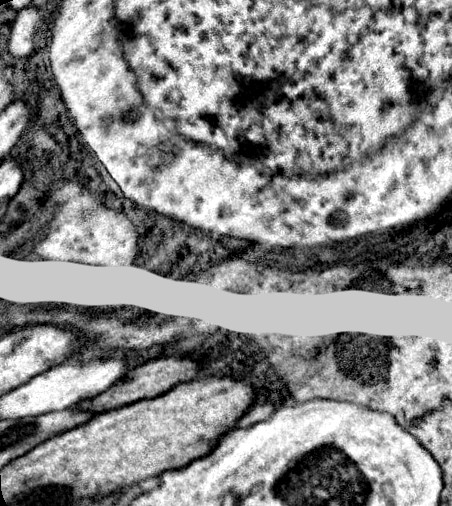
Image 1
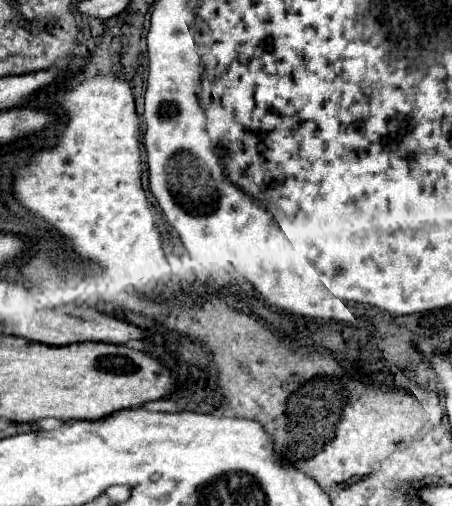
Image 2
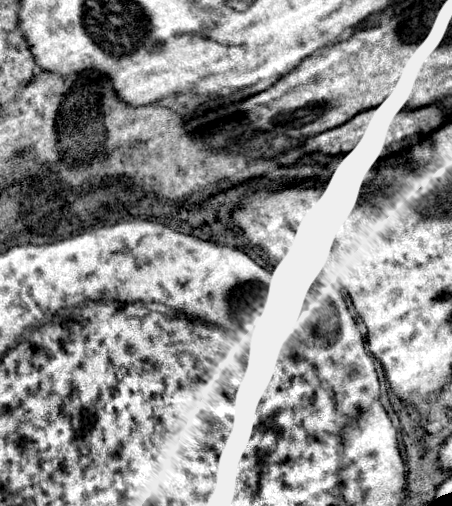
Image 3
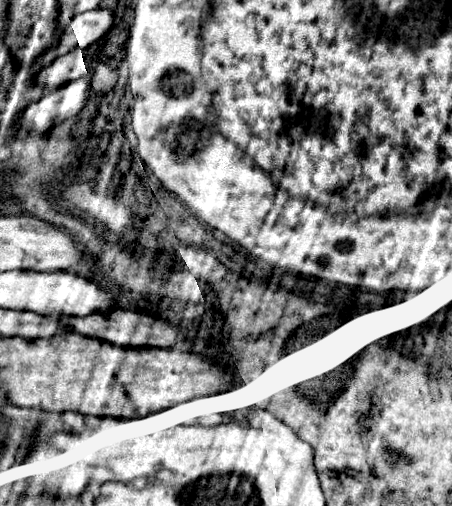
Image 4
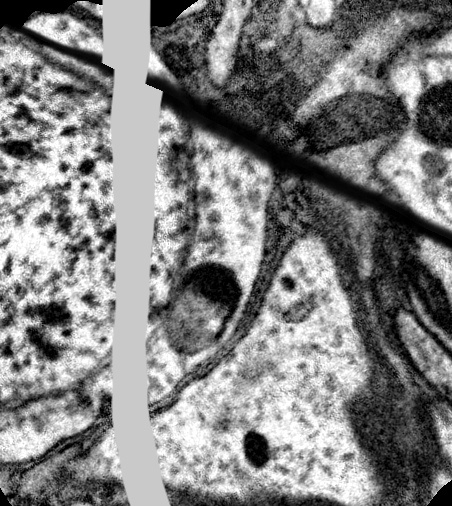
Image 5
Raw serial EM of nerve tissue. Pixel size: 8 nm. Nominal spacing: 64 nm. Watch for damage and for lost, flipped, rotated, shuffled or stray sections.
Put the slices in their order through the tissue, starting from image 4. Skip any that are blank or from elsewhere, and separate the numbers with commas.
4, 1, 2, 3, 5

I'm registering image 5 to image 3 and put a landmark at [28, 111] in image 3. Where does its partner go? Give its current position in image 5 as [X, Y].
[327, 67]

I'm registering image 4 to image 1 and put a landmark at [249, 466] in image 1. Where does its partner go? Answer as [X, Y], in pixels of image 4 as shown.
[168, 461]

